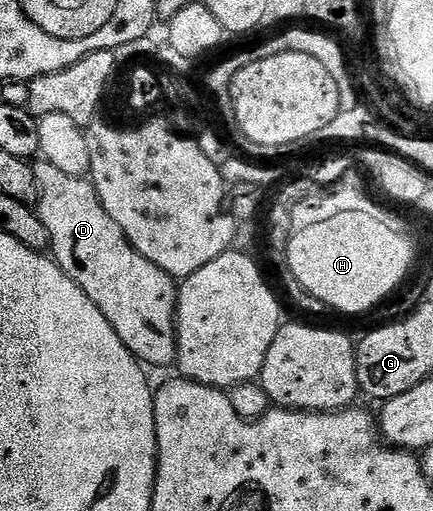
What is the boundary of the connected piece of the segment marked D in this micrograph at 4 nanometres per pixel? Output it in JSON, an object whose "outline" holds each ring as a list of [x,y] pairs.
{"outline":[[[44,159],[32,165],[38,184],[39,219],[48,227],[50,249],[55,261],[100,307],[116,335],[143,366],[175,364],[178,356],[176,314],[179,286],[156,263],[144,259],[120,231],[116,219],[104,211],[98,193],[86,177],[64,175]]]}

